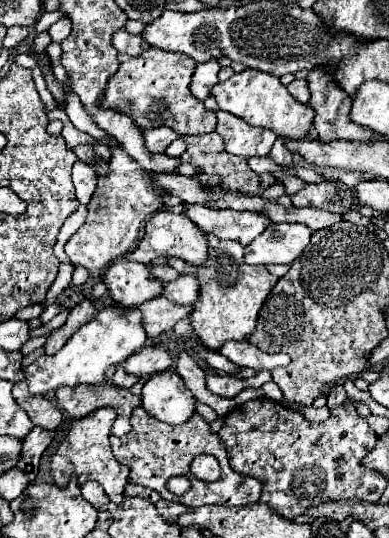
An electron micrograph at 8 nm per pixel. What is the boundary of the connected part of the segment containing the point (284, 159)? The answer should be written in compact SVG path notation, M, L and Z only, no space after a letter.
M278 138L272 146L270 158L280 164L280 166L290 166L292 164L292 152L286 148L286 138Z

